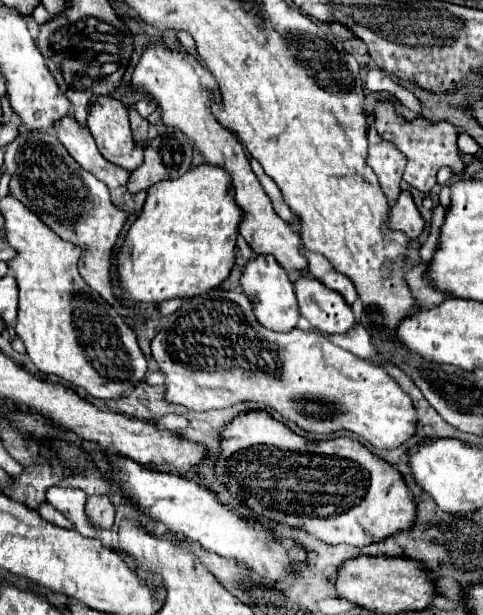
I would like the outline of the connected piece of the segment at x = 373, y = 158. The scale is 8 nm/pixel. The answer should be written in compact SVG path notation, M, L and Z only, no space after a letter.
M381 141L381 143L369 147L367 163L373 167L387 199L395 199L401 191L399 185L401 185L401 177L403 177L405 165L407 165L405 155L399 153L399 149L395 145L391 145L389 141Z

